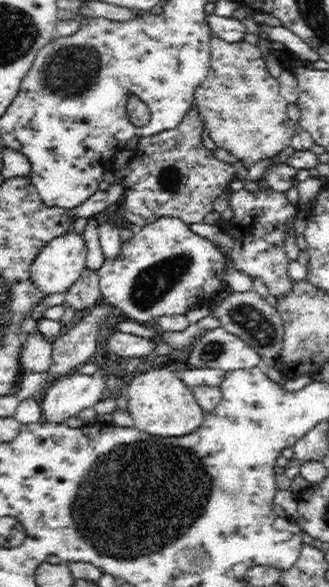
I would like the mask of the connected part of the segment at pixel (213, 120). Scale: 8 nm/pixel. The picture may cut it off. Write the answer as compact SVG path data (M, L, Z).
M212 37L210 41L210 68L206 79L196 88L193 106L198 109L206 130L215 145L224 148L242 161L247 168L267 157L288 148L292 137L299 129L287 113L288 103L279 92L279 81L269 74L259 47L247 41L226 42Z

